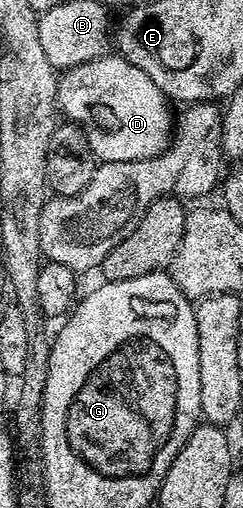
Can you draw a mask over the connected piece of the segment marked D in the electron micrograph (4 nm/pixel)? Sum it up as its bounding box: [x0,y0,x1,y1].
[58,55,176,162]

